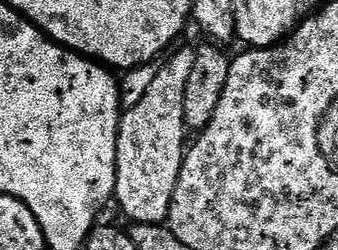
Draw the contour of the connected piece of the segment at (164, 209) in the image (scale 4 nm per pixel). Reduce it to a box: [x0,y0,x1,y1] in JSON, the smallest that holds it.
[114,49,198,224]

